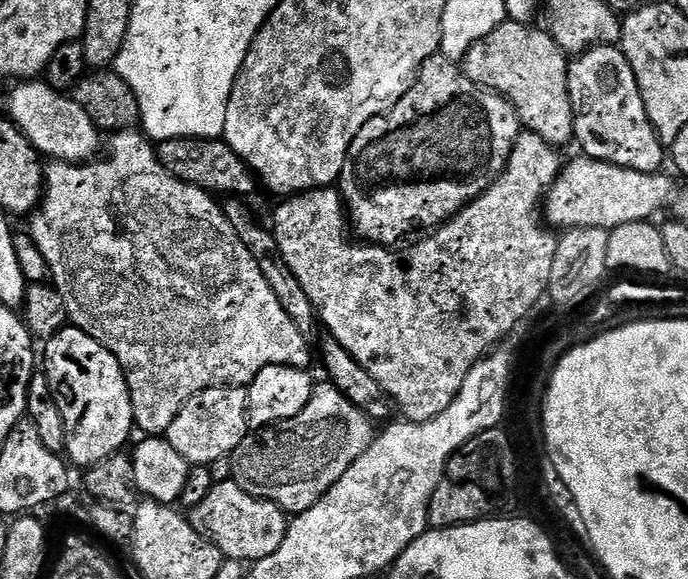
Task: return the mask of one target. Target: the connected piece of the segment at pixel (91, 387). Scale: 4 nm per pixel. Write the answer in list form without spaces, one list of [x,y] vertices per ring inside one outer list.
[[[75,326],[64,327],[61,332],[54,334],[54,338],[50,338],[43,348],[42,371],[48,375],[54,402],[58,402],[58,410],[62,414],[64,452],[67,459],[72,464],[76,463],[80,470],[87,470],[92,465],[117,455],[123,449],[120,447],[127,442],[128,435],[134,432],[130,390],[118,358],[114,354],[110,354],[110,350],[106,350],[106,346],[102,346],[102,342],[90,338],[90,334],[86,334],[81,328]]]

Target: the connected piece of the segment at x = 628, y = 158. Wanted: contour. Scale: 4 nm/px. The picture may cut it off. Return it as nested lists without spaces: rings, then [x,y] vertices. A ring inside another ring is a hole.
[[[602,44],[599,48],[589,48],[579,53],[568,65],[568,89],[576,127],[574,140],[577,145],[580,143],[584,147],[581,148],[583,155],[639,172],[659,173],[663,169],[660,167],[666,164],[665,145],[661,144],[652,129],[642,94],[638,90],[638,82],[634,78],[634,70],[630,70],[630,62],[619,47]]]

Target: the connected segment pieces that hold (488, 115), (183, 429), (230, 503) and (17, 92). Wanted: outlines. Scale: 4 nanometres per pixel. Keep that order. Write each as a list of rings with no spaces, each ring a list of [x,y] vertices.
[[[439,54],[431,56],[420,67],[420,73],[416,75],[412,89],[390,110],[386,110],[380,116],[370,118],[370,122],[366,122],[366,126],[362,126],[358,130],[358,134],[346,154],[346,162],[340,171],[338,191],[343,207],[346,209],[347,219],[350,221],[351,231],[353,233],[357,232],[355,235],[361,241],[377,245],[381,248],[395,249],[397,246],[403,245],[409,238],[415,237],[425,230],[439,228],[441,224],[445,224],[447,220],[452,219],[453,216],[460,213],[472,200],[477,200],[500,176],[500,173],[503,172],[506,166],[506,162],[510,158],[510,154],[514,150],[514,142],[519,138],[521,131],[522,125],[520,119],[517,118],[516,111],[513,110],[512,103],[509,100],[504,99],[503,96],[496,95],[495,92],[489,92],[487,88],[481,88],[480,85],[475,84],[464,73],[463,67],[457,61],[448,60]]]
[[[244,386],[207,388],[191,396],[170,422],[166,439],[192,466],[212,466],[215,460],[231,457],[232,451],[249,435],[248,390]]]
[[[230,478],[213,483],[210,494],[190,510],[192,528],[220,552],[221,557],[241,562],[255,562],[274,554],[286,538],[289,517],[269,500],[254,498]]]
[[[40,78],[17,83],[13,88],[16,89],[8,96],[7,115],[41,157],[56,162],[82,164],[91,161],[101,151],[101,129],[97,128],[90,114],[86,114],[86,110],[82,110],[82,106],[78,106],[71,95],[57,92]]]

